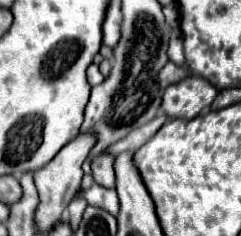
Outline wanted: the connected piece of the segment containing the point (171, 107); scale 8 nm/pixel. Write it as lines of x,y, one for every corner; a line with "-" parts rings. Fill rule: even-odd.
188,77
186,81
170,85
164,91
162,109
170,119
194,119
204,111
204,107
206,111
210,109
216,95
218,89
206,79

